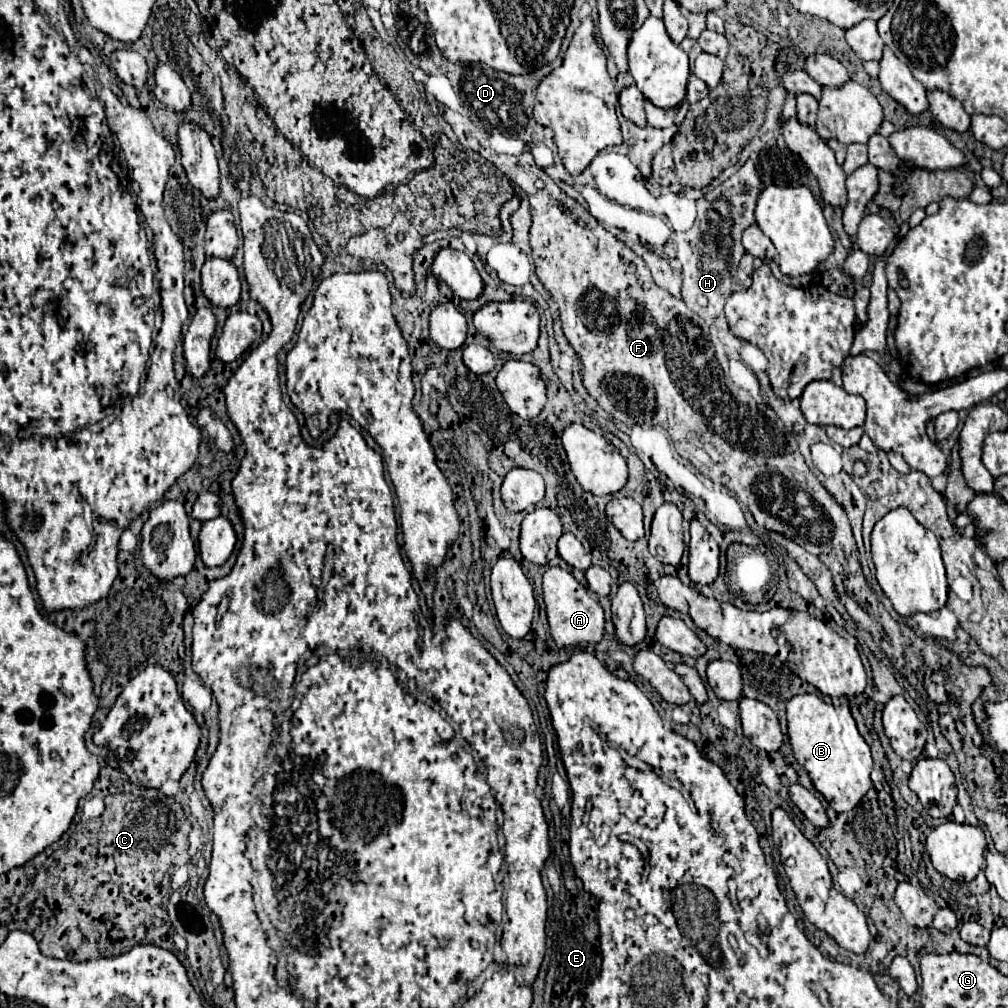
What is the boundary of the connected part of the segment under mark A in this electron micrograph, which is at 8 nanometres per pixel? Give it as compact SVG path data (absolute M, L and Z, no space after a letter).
M550 567L544 573L544 605L548 615L548 625L552 639L558 647L578 645L578 643L598 643L604 633L604 609L588 591L574 579L568 569Z

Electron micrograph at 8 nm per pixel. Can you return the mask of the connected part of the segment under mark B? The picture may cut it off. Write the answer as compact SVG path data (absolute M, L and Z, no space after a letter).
M796 695L788 701L788 737L796 761L808 771L812 785L824 795L836 813L852 811L872 787L870 747L858 733L852 713L846 705L834 707L816 695Z

